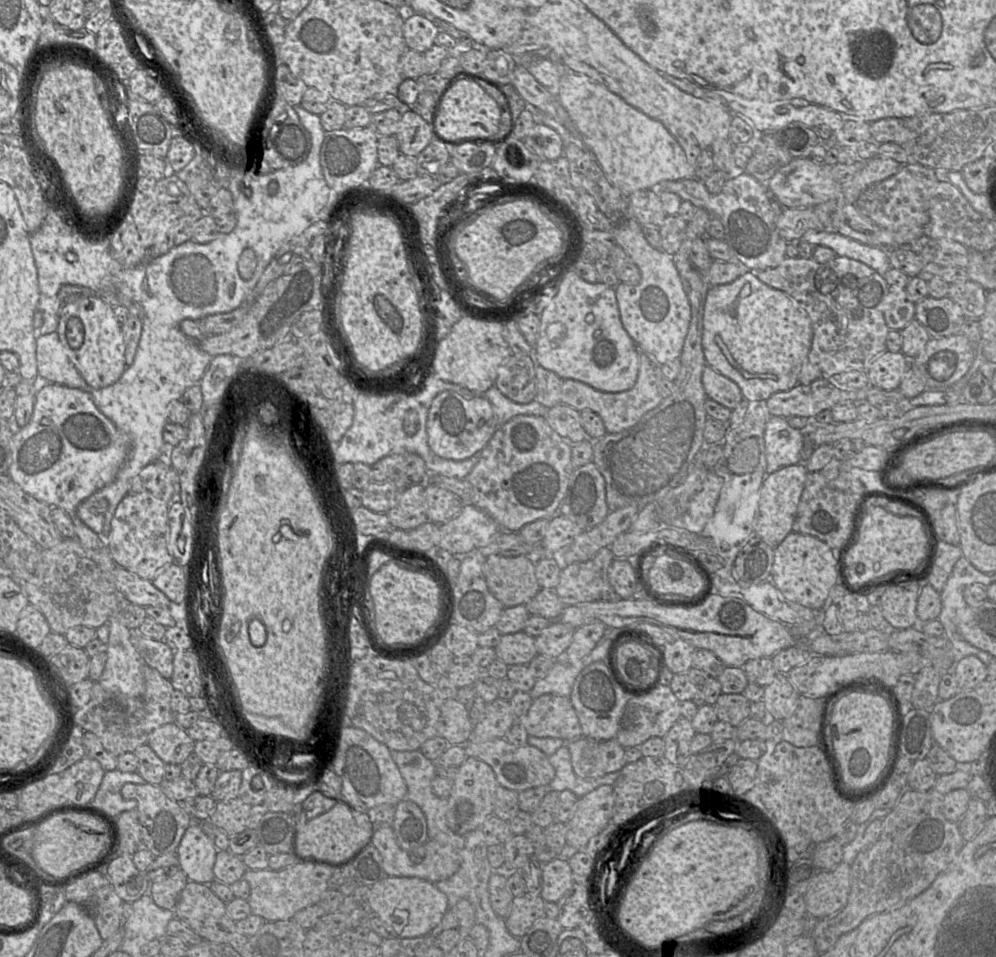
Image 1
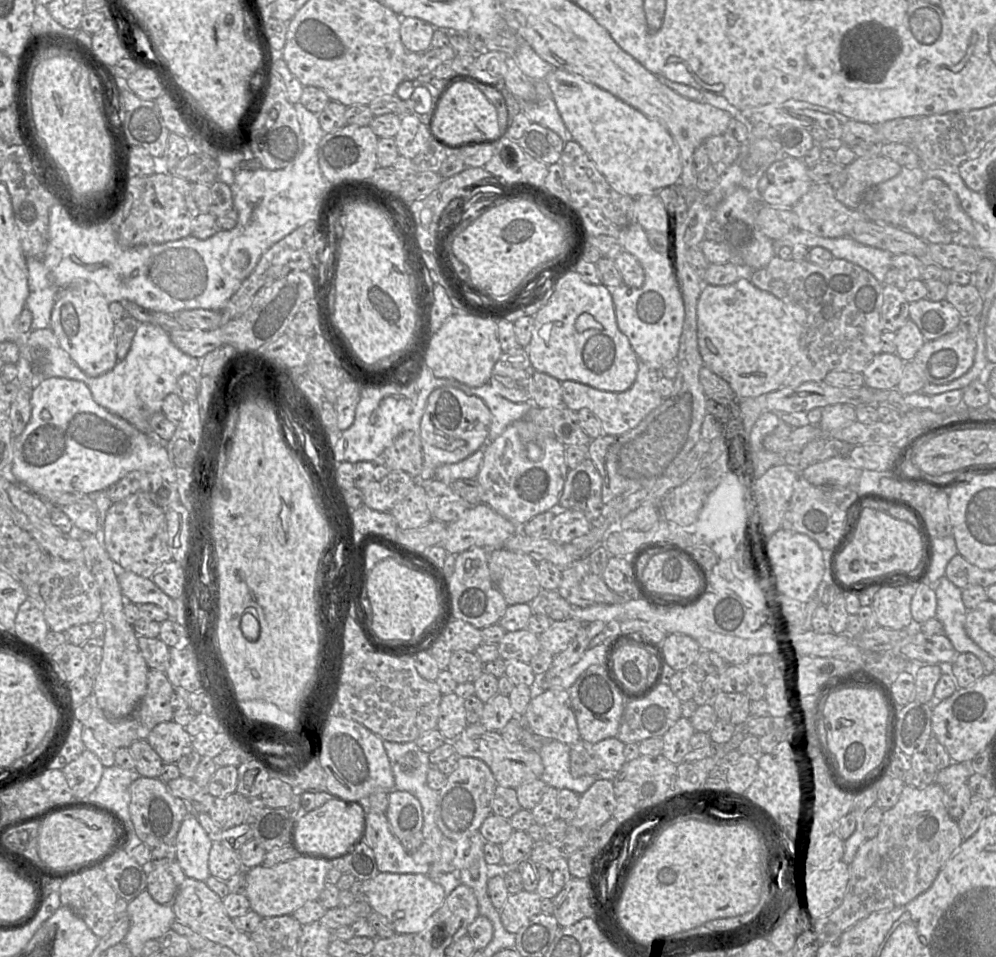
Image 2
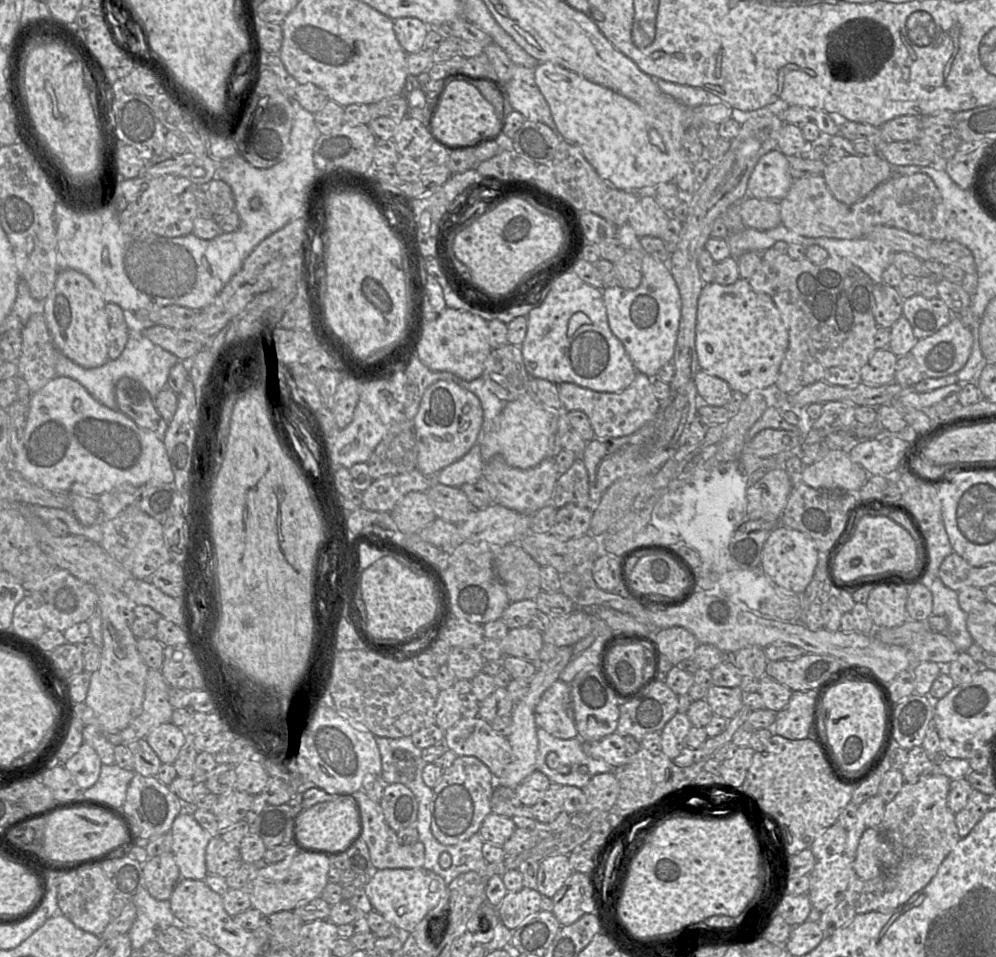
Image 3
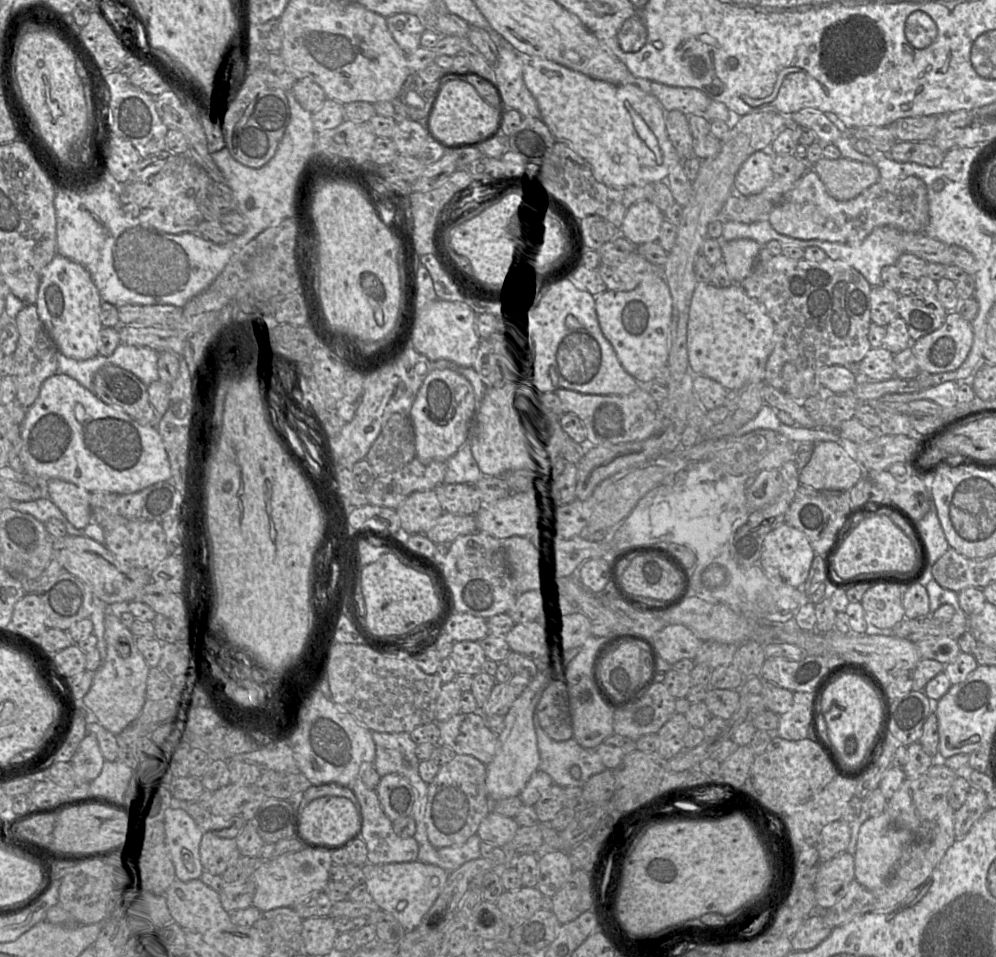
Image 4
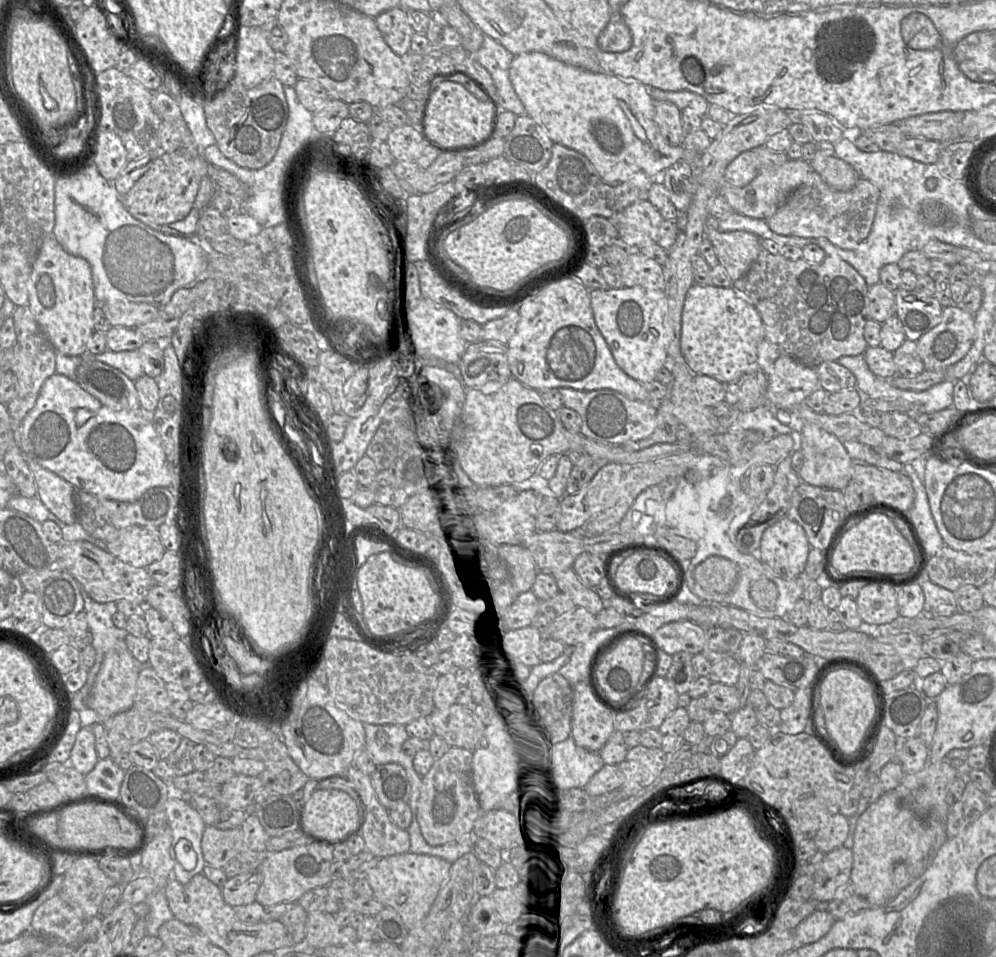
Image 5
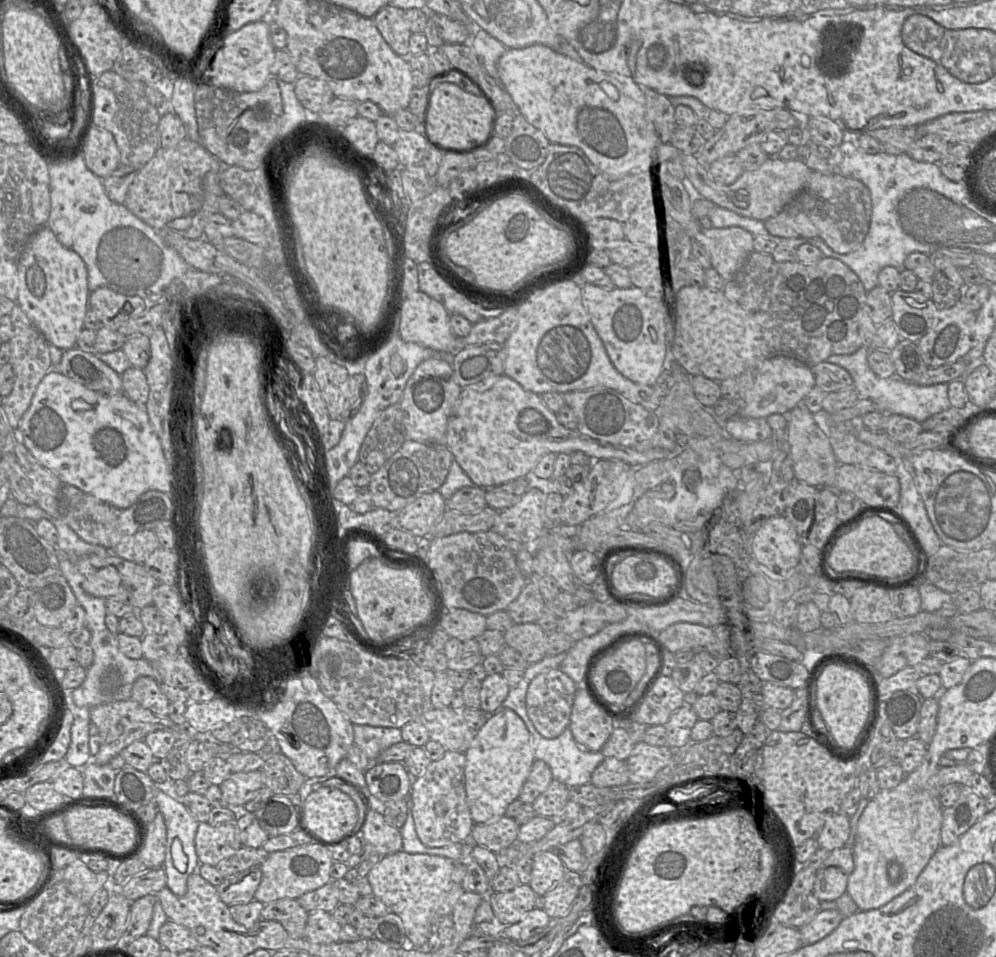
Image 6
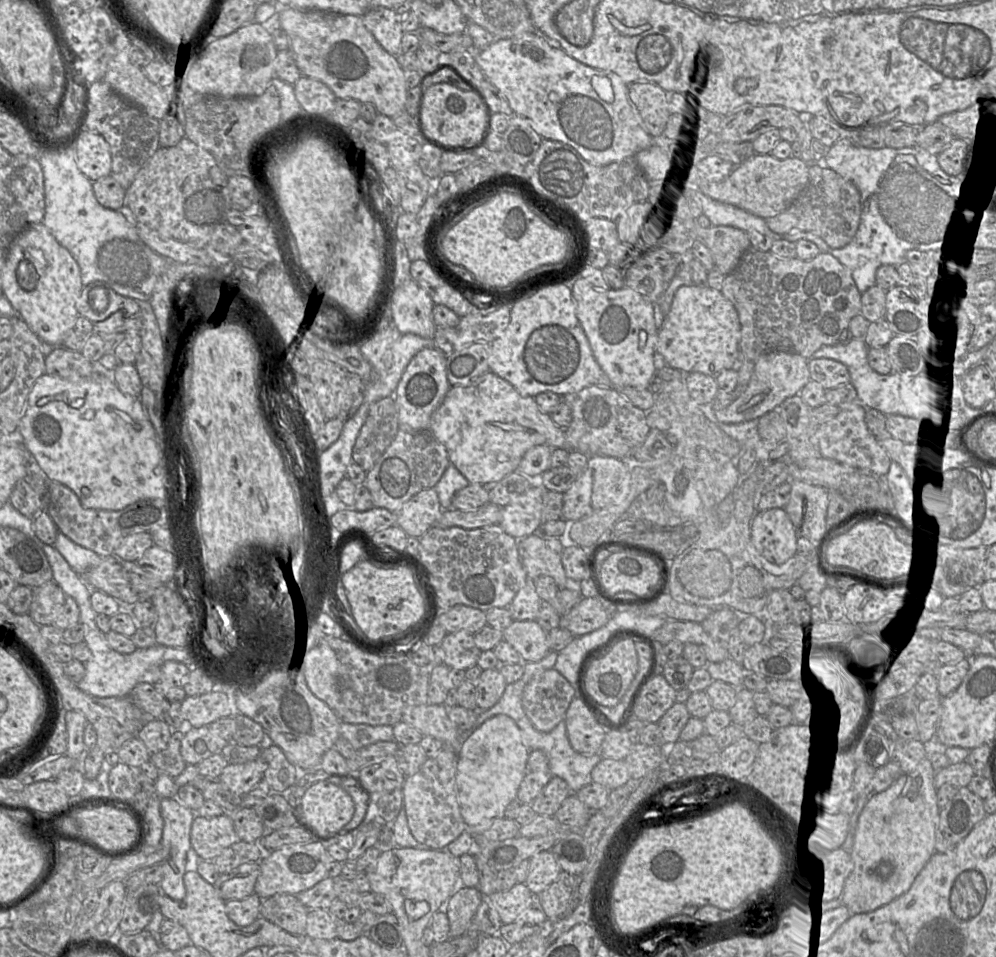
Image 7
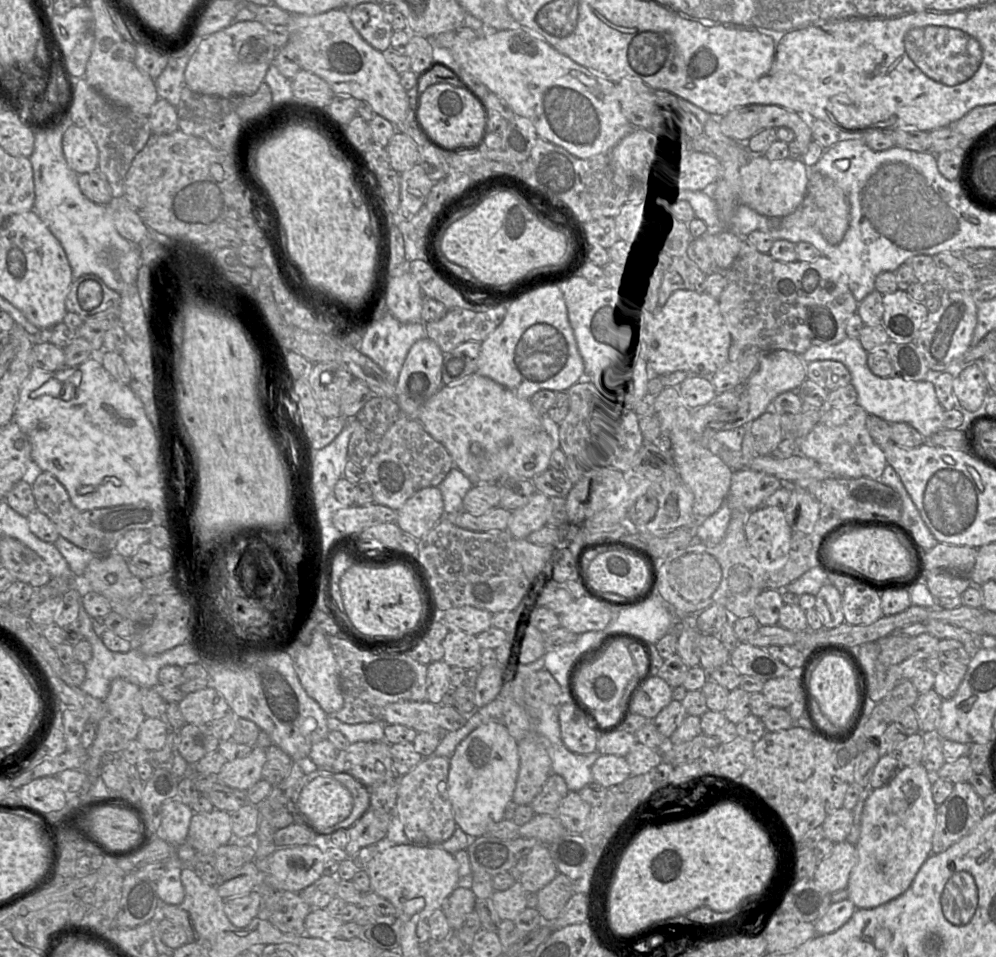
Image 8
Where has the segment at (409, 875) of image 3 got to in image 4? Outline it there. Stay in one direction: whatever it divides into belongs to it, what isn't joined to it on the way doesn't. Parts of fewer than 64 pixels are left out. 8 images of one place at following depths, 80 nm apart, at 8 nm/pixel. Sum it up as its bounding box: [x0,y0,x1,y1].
[366,860,449,931]

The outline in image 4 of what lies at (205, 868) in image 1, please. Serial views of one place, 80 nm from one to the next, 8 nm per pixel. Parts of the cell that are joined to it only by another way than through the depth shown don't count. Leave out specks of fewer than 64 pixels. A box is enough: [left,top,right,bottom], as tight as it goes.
[166,808,204,882]

